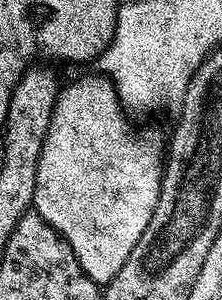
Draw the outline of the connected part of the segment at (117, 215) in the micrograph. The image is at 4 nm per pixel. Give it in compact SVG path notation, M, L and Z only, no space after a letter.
M95 74L79 78L68 86L66 83L60 89L49 132L41 148L31 204L34 213L42 216L66 240L85 276L96 284L109 284L113 276L124 273L123 265L132 261L133 255L140 249L139 241L147 225L149 230L156 217L159 182L161 186L165 178L165 158L162 153L159 155L153 139L134 138L127 134L128 115L115 85L110 78Z

